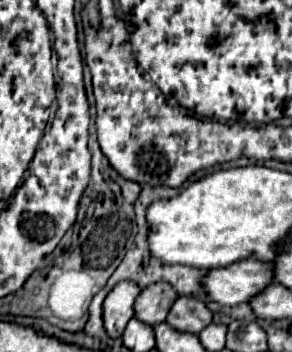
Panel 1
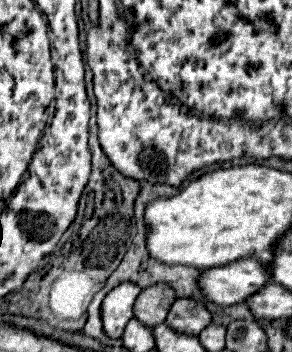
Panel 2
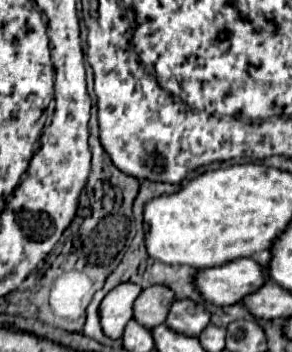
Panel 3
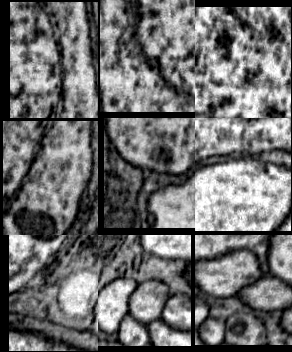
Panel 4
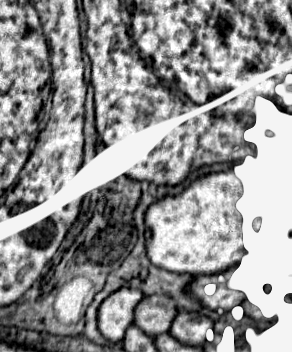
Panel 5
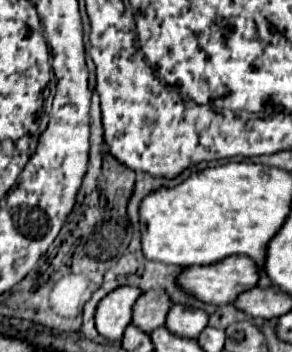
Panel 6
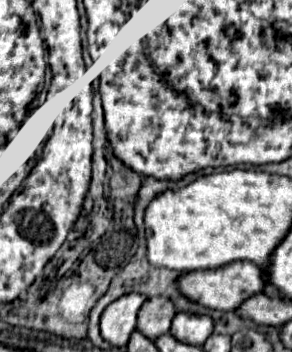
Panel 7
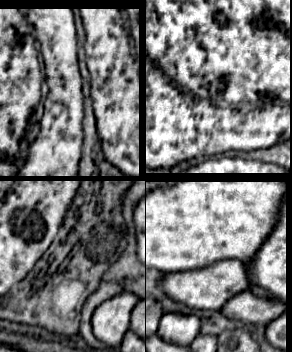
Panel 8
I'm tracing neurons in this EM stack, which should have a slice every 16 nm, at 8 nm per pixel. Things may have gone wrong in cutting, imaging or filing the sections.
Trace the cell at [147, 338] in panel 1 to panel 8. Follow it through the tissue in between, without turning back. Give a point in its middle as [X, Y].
[137, 350]

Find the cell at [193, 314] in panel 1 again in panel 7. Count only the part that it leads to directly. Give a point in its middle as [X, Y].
[189, 328]

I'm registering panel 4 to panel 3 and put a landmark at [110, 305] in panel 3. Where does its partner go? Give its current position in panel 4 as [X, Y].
[106, 299]

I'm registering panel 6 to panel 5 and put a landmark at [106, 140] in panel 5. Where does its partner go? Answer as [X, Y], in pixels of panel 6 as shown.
[114, 153]

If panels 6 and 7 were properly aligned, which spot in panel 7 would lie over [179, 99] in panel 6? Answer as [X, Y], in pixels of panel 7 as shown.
[187, 107]

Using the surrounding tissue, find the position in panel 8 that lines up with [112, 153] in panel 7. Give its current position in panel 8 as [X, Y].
[102, 159]

